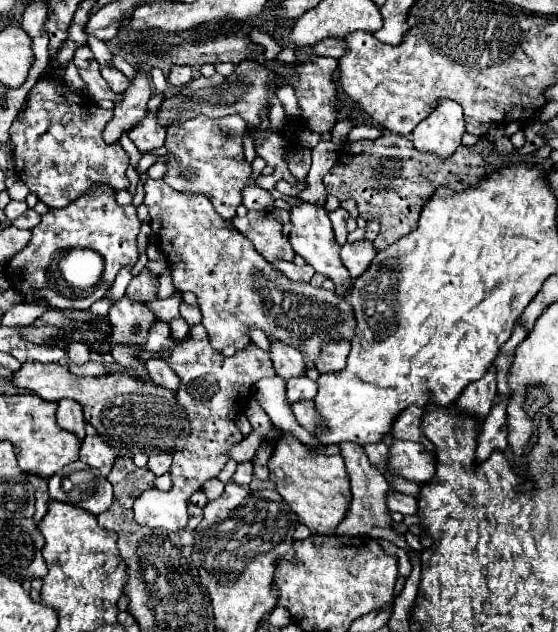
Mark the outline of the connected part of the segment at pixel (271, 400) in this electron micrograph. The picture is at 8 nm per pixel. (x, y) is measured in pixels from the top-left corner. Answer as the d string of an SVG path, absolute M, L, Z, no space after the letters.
M275 375L271 379L261 379L253 389L253 399L257 399L261 403L261 407L269 415L271 423L277 425L279 429L283 429L285 433L295 435L305 445L315 447L319 453L325 453L325 455L337 455L339 453L339 445L329 445L329 447L313 445L313 435L297 423L297 419L291 411L291 405L285 397L285 381L281 381L281 377Z

